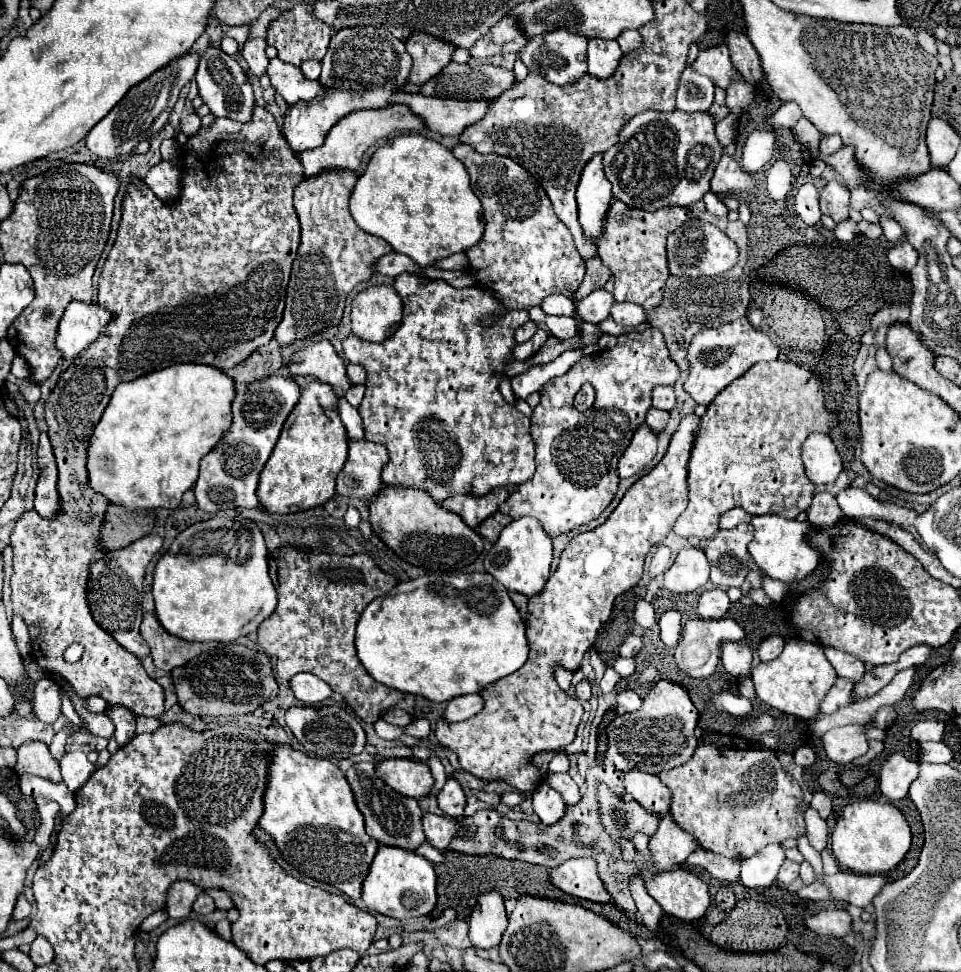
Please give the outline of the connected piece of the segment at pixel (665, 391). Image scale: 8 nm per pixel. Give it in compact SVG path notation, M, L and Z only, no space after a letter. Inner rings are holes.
M660 385L652 391L652 405L656 409L664 409L664 411L672 411L676 405L676 397L674 397L674 389Z

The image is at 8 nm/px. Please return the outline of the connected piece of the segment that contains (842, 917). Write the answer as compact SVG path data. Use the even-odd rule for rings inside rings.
M824 909L816 915L806 917L804 925L820 935L832 935L832 937L844 937L850 931L852 917L844 909Z

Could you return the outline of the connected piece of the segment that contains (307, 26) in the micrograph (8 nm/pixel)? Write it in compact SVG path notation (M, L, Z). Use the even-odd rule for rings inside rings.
M302 1L270 23L266 43L272 43L278 49L278 59L300 67L308 59L320 61L328 49L330 37L332 37L332 29L328 29L324 21L316 21L316 17L312 17L312 3Z

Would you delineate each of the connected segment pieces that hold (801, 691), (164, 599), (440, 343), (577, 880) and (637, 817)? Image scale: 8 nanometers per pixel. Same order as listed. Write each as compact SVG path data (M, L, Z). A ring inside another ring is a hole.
M790 639L782 651L782 655L774 661L760 663L752 669L752 681L758 697L770 707L796 715L800 719L810 719L820 711L820 703L826 693L836 683L836 669L824 655L824 649L814 643L804 643L800 639Z
M212 517L208 521L190 525L184 529L170 549L160 557L154 569L152 595L156 605L156 617L162 627L184 641L220 641L230 643L242 635L248 635L260 627L276 609L276 589L268 577L268 549L260 527L244 517Z
M416 273L398 275L394 279L394 289L398 291L398 295L402 297L402 303L404 303L404 317L402 317L400 329L394 335L390 335L384 343L366 343L354 335L350 335L344 341L346 359L350 363L364 365L368 371L366 393L364 393L364 399L362 399L358 411L364 419L366 439L374 441L374 443L382 443L390 453L390 461L382 471L382 481L386 485L396 485L396 487L420 487L420 489L428 491L436 503L442 503L446 497L454 497L454 495L474 495L474 497L480 495L482 497L496 487L516 487L516 485L522 485L524 481L528 481L534 473L534 443L530 437L530 419L524 417L516 407L508 405L498 389L500 381L506 379L506 363L508 363L508 359L514 357L512 351L516 347L516 341L514 341L516 327L520 327L524 321L528 321L528 313L518 311L518 309L508 309L508 313L504 313L504 309L500 309L496 299L492 299L492 295L482 289L456 289L442 279L428 279L428 277L416 275ZM490 313L496 313L496 325L492 325L492 329L484 329L482 319L484 319L484 315L490 315Z
M570 859L550 873L552 883L564 893L588 901L610 903L612 895L606 891L604 881L598 875L594 859Z
M598 783L598 805L600 821L616 843L622 839L632 841L636 833L646 833L652 837L656 832L658 817L650 815L642 805L636 805L628 793L616 795L608 785Z

